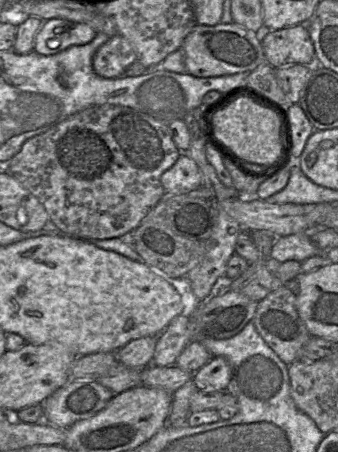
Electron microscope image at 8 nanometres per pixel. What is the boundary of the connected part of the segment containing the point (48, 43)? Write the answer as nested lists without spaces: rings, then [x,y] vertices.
[[[52,18],[43,21],[38,30],[33,51],[42,55],[53,55],[74,45],[91,42],[97,32],[85,23]]]

